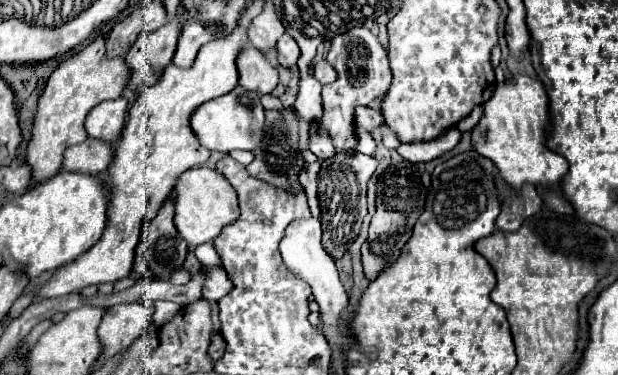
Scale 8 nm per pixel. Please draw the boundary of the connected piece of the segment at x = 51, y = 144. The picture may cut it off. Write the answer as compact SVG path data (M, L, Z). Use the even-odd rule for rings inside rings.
M98 36L82 52L64 60L48 78L48 84L38 100L32 140L28 142L26 162L34 168L34 182L48 180L62 168L64 150L88 138L84 130L86 114L100 102L120 98L130 82L130 66L124 58L106 58L104 38Z

